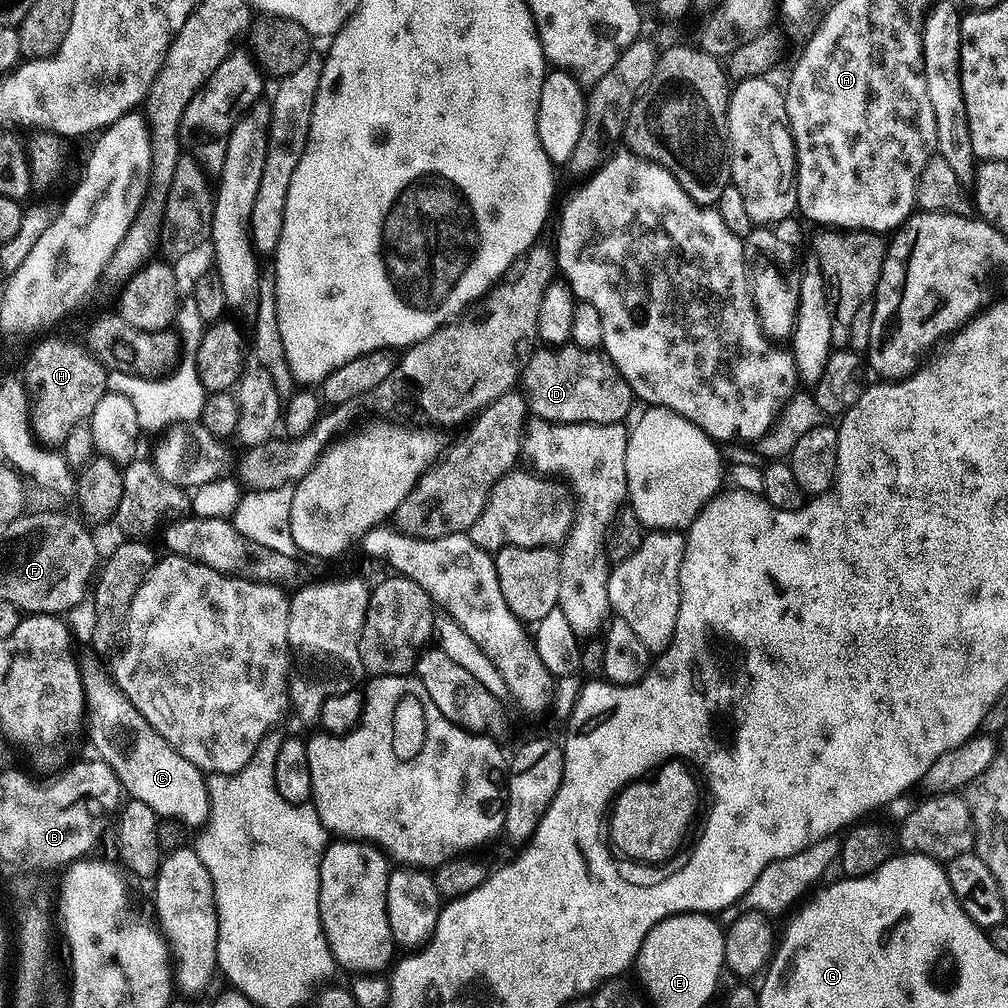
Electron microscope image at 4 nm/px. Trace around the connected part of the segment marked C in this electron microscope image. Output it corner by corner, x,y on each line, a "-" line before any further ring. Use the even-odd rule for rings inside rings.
85,650
84,653
81,651
78,656
86,705
86,736
92,739
96,747
95,755
112,767
120,780
121,789
131,799
146,802
146,806
150,806
150,810
154,810
161,818
178,819
189,829
199,829
208,819
208,782
205,773
194,766
194,762
186,762
186,758
182,758
182,754
178,754
178,750
174,750
174,746
170,746
162,734
154,731
148,719
129,702
111,671
106,664
104,668
100,660
103,660
101,653
91,650

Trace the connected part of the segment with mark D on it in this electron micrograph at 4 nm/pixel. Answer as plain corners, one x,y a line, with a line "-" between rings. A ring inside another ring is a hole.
573,344
535,349
521,372
520,390
533,417
558,424
621,423
634,405
629,384
607,355

